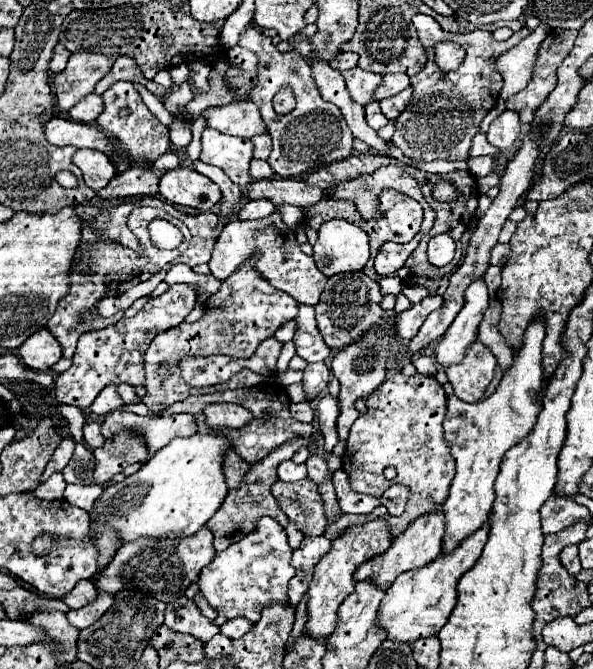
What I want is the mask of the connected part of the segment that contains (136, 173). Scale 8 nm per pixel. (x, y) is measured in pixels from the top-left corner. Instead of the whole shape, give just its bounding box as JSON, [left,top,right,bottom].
[96,166,164,200]

